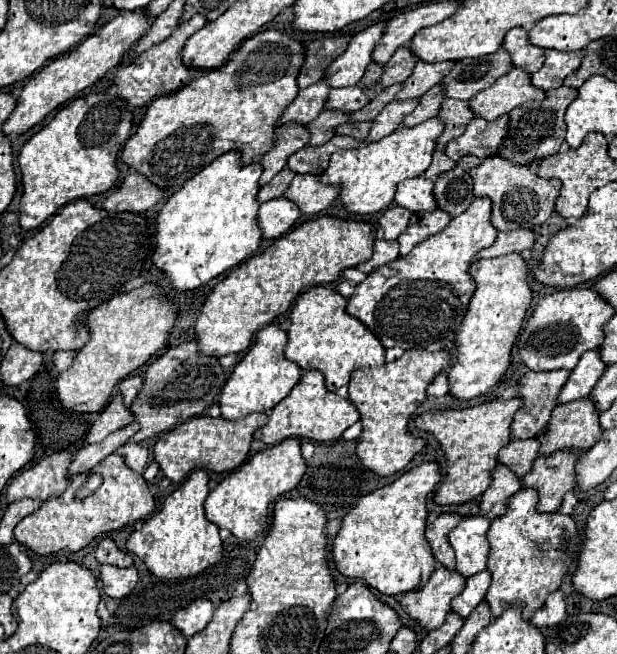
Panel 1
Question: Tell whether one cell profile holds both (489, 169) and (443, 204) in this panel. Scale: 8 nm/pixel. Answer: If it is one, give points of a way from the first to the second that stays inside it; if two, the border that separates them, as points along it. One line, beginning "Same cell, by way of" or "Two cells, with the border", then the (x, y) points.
Two cells, with the border (475, 197), (473, 191), (474, 181), (471, 177), (470, 170), (472, 168), (478, 167), (483, 162), (483, 159)

